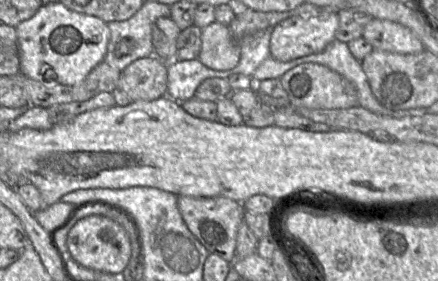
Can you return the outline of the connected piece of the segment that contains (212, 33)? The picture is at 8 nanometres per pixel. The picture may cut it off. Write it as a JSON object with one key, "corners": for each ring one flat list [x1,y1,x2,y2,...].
{"corners":[[217,21,202,28,198,60,213,70,231,70,240,60,240,47,227,25]]}

